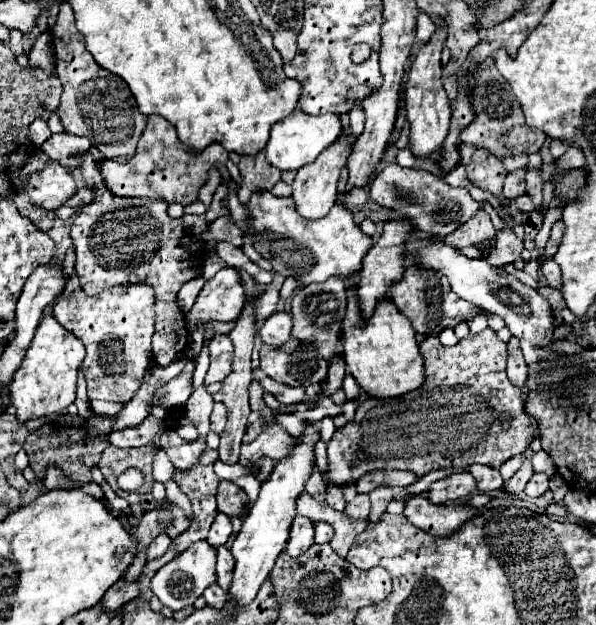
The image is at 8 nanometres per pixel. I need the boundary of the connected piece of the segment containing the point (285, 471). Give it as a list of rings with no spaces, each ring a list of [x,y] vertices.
[[[308,426],[304,432],[304,438],[298,440],[298,448],[294,452],[290,452],[286,458],[282,458],[280,462],[276,462],[276,468],[272,470],[270,478],[260,488],[258,500],[252,504],[250,512],[244,516],[242,530],[238,532],[238,536],[234,538],[234,544],[230,548],[236,564],[234,564],[234,572],[232,572],[232,584],[228,590],[226,606],[242,608],[242,606],[250,604],[256,598],[262,582],[268,578],[268,574],[276,562],[276,556],[286,548],[288,530],[290,530],[292,518],[296,516],[294,500],[298,498],[298,494],[304,492],[304,484],[312,472],[312,464],[316,460],[314,458],[314,442],[318,438],[320,438],[318,430]]]

